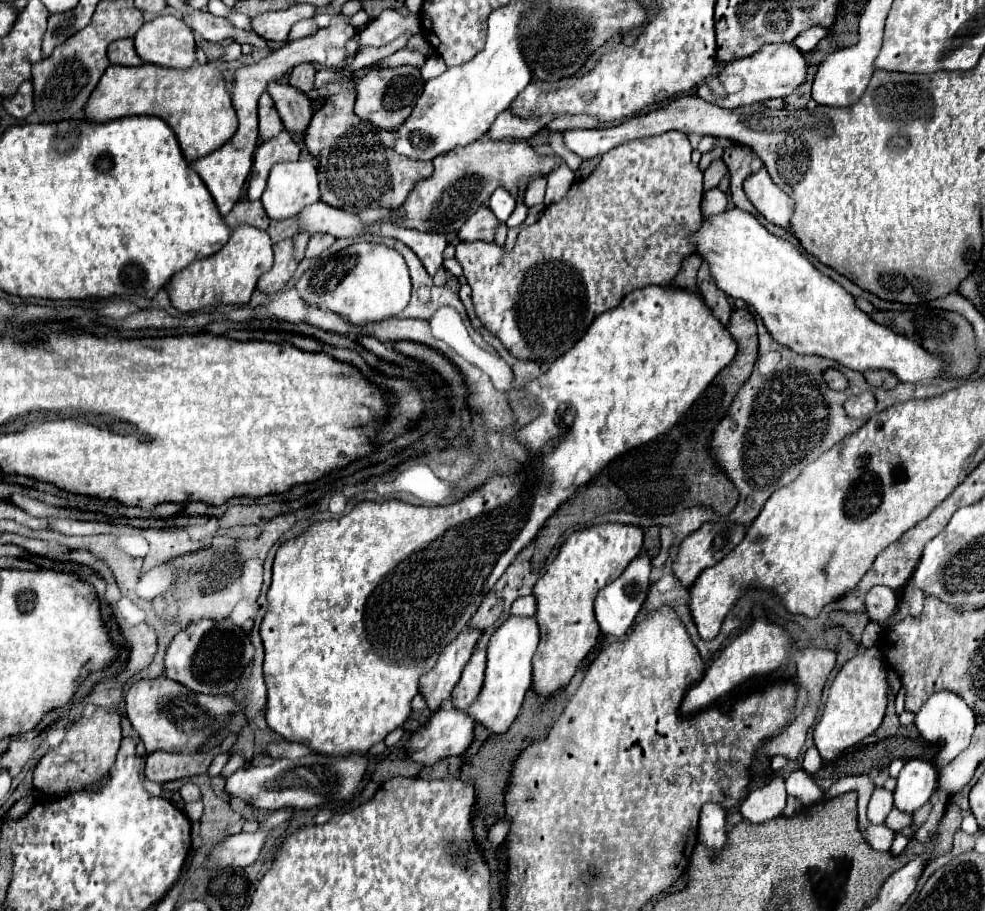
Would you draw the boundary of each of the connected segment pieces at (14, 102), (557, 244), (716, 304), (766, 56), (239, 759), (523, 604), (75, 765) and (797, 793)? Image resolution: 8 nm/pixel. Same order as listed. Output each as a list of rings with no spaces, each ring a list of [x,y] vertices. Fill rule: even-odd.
[[[31,81],[21,83],[17,95],[3,99],[3,107],[9,115],[23,121],[33,111],[33,85],[31,85]]]
[[[681,131],[663,133],[659,137],[643,137],[643,139],[637,139],[637,141],[625,141],[619,147],[613,147],[611,151],[607,151],[601,157],[601,163],[597,165],[597,169],[587,179],[575,181],[561,201],[551,203],[549,207],[545,207],[545,211],[543,211],[543,215],[539,217],[537,223],[521,227],[513,251],[507,253],[503,247],[497,247],[495,243],[485,243],[485,241],[461,241],[457,245],[455,257],[461,263],[463,275],[467,277],[467,283],[473,289],[471,299],[473,299],[473,305],[475,305],[475,313],[481,319],[481,323],[493,335],[497,335],[503,341],[503,345],[509,349],[511,355],[515,355],[519,359],[529,359],[529,361],[535,361],[535,363],[553,363],[557,357],[567,353],[585,335],[585,331],[591,327],[595,317],[599,317],[601,313],[617,307],[619,301],[627,293],[631,293],[635,289],[641,289],[641,287],[647,287],[647,285],[669,285],[673,281],[673,277],[681,269],[681,261],[687,255],[693,253],[691,251],[693,245],[689,243],[691,229],[699,229],[699,225],[703,221],[703,215],[701,215],[703,173],[691,161],[691,151],[693,149],[689,145],[687,135],[681,133]]]
[[[703,263],[699,267],[699,271],[697,271],[697,287],[699,287],[703,299],[707,301],[707,305],[713,309],[715,317],[723,325],[727,325],[729,323],[729,315],[731,315],[733,309],[729,305],[729,297],[721,289],[717,289],[717,285],[713,283],[713,279],[709,275],[709,269],[707,269],[707,263]]]
[[[793,43],[765,45],[761,47],[761,51],[757,51],[751,57],[727,63],[717,77],[707,79],[703,85],[697,87],[697,95],[713,105],[727,109],[735,109],[751,103],[763,103],[775,97],[787,97],[805,81],[807,67],[809,63]]]
[[[233,751],[231,755],[229,755],[229,761],[225,763],[225,767],[223,767],[223,771],[221,771],[221,777],[229,777],[229,775],[233,775],[237,769],[241,769],[241,767],[245,767],[245,757],[243,757],[243,753],[241,751]]]
[[[527,595],[527,597],[519,597],[517,601],[513,601],[511,605],[511,615],[517,617],[533,617],[535,615],[535,597]]]
[[[95,709],[91,717],[81,717],[75,721],[67,733],[59,749],[49,751],[41,757],[33,773],[33,787],[45,795],[71,795],[87,789],[93,783],[99,783],[113,767],[113,759],[117,755],[121,743],[121,717],[117,711]]]
[[[799,769],[787,777],[787,793],[801,799],[803,805],[813,805],[823,799],[823,791],[815,783],[815,779],[811,775],[807,775],[803,769]]]

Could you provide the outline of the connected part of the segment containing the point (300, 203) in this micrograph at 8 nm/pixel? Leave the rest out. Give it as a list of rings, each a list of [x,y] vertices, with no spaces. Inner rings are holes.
[[[293,161],[293,163],[277,163],[277,167],[273,167],[273,171],[269,173],[269,181],[267,181],[267,189],[261,197],[265,213],[275,219],[289,219],[295,217],[297,213],[301,213],[301,209],[305,209],[307,205],[317,203],[321,197],[319,193],[319,179],[317,179],[317,167],[313,165],[313,161]]]

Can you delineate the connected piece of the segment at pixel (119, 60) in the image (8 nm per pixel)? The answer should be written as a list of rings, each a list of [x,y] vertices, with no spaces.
[[[119,39],[109,45],[109,61],[113,65],[141,65],[143,61],[135,53],[133,39]]]

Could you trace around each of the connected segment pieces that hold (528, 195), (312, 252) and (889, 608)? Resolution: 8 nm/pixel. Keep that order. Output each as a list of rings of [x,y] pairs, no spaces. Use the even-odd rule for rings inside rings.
[[[533,179],[533,183],[529,183],[529,187],[525,191],[525,205],[527,207],[543,205],[545,187],[547,187],[547,179]]]
[[[315,235],[309,239],[307,249],[305,249],[305,257],[317,257],[321,255],[325,249],[329,249],[333,245],[333,235]]]
[[[873,587],[867,593],[865,599],[865,609],[869,613],[869,619],[875,623],[883,623],[897,607],[897,595],[889,587]]]

